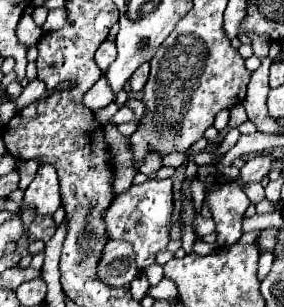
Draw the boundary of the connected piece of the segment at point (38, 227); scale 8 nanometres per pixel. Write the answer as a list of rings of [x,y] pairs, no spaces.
[[[37,215],[33,219],[33,223],[29,225],[29,231],[27,231],[27,245],[31,245],[33,241],[49,241],[55,233],[55,223],[53,223],[53,217],[49,215]]]

